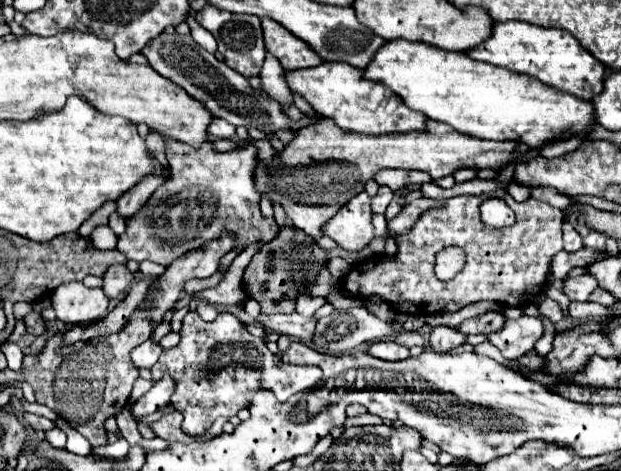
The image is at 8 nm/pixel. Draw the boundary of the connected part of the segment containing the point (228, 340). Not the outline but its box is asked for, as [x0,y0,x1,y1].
[151,311,321,437]

